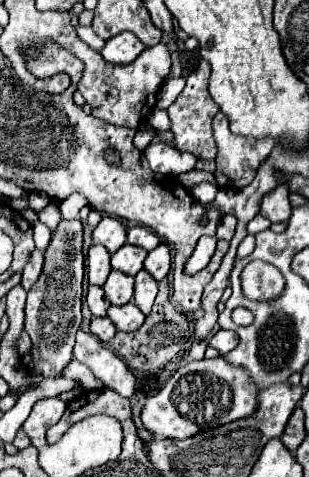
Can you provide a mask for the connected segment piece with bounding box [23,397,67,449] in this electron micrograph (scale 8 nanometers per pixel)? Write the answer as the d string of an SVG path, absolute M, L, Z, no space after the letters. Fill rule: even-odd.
M59 397L43 399L43 401L39 401L39 403L33 407L31 415L29 415L23 424L23 429L29 439L31 439L31 443L33 443L37 449L47 443L47 441L45 441L47 429L61 419L61 415L63 415L65 409L67 409L67 403L61 401Z

